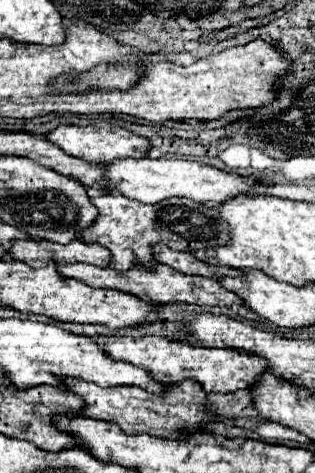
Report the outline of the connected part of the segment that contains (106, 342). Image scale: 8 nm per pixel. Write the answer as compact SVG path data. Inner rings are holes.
M99 335L99 347L115 361L125 361L143 367L161 385L173 385L183 379L197 381L207 393L231 393L237 389L247 389L265 371L265 359L249 355L237 349L205 349L193 347L187 341L165 339L165 337L125 337L125 335Z

